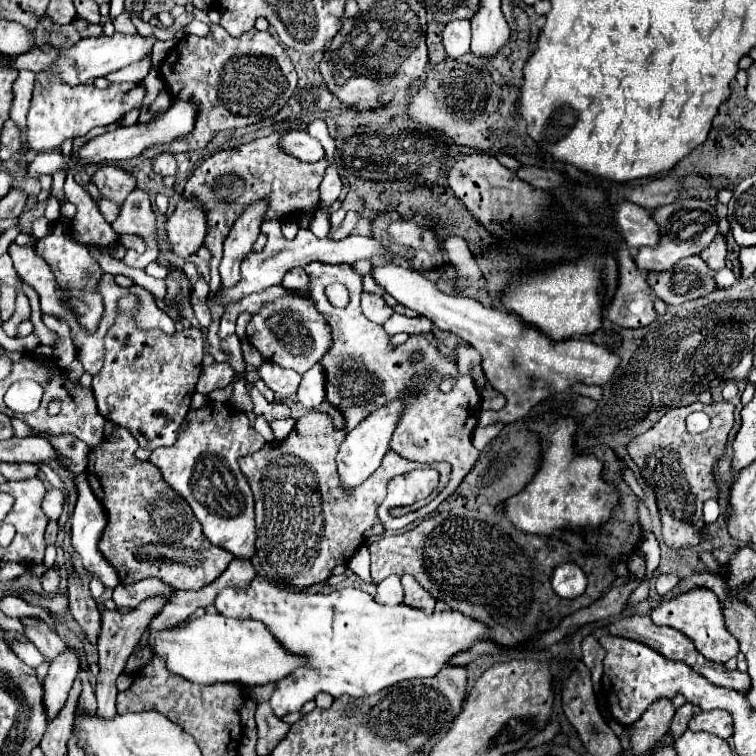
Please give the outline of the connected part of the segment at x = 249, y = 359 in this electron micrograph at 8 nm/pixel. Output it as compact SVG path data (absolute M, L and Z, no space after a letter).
M247 338L241 340L241 346L243 346L243 356L245 356L245 362L247 364L253 364L255 368L259 368L265 362L265 358L257 352L257 348Z

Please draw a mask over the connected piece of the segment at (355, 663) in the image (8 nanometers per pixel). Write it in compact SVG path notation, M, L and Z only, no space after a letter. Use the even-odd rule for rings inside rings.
M259 576L247 590L225 588L217 596L215 608L223 616L265 622L287 650L307 656L309 664L305 668L277 682L271 696L271 708L277 718L301 710L319 692L361 698L403 680L433 678L441 668L449 666L455 654L469 650L475 642L489 640L489 626L461 612L435 610L427 616L423 610L409 608L407 604L383 606L357 588L305 596L299 590L269 584Z

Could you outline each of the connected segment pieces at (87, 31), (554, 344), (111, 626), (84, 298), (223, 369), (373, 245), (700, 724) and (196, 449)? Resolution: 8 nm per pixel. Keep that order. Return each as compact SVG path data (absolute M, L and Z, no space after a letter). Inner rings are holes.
M77 18L77 20L73 22L73 26L77 28L77 32L79 32L81 38L89 38L89 36L99 36L99 34L101 34L101 26L99 26L99 24L89 24L89 22L83 20L83 18Z
M389 264L383 268L373 268L371 274L377 280L377 284L381 284L399 304L419 312L421 316L427 316L429 320L435 322L437 328L461 336L461 339L469 342L475 350L479 350L489 384L507 398L503 410L493 415L488 415L486 411L479 413L479 427L499 421L509 424L517 418L523 418L541 400L557 392L565 392L575 382L603 386L605 382L611 380L619 364L617 354L605 350L603 346L593 344L587 336L553 340L545 336L539 328L525 324L513 314L501 312L497 308L485 308L483 304L461 296L451 300L449 294L443 294L433 282L401 266Z
M157 594L151 596L147 600L143 600L137 608L133 608L133 612L109 612L105 610L101 616L101 634L99 634L99 676L97 676L97 688L95 688L95 696L97 696L97 714L105 716L105 720L109 720L109 716L117 716L117 708L115 708L115 696L117 696L117 688L115 688L115 680L121 676L121 672L125 670L125 662L127 658L133 654L135 644L139 642L141 634L145 632L147 624L161 612L161 608L167 604L169 596Z
M57 220L57 222L51 222L49 234L45 238L37 240L33 248L49 264L51 272L55 274L57 286L65 294L65 300L63 300L65 308L69 312L73 312L73 316L77 318L77 322L81 324L81 328L85 332L95 332L97 322L101 322L101 312L103 312L101 294L97 292L97 280L101 280L103 270L101 270L99 262L91 256L89 246L83 244L83 242L79 242L73 236L73 226L69 222ZM87 274L91 274L91 276L87 276Z
M213 364L203 368L199 382L197 382L197 392L210 394L214 390L227 388L233 382L235 370L229 364Z
M267 220L261 226L261 232L269 236L267 246L263 248L263 252L251 252L241 265L241 280L229 290L225 292L223 288L217 292L217 296L213 296L209 302L211 304L219 304L223 310L229 308L229 304L235 304L235 300L241 300L241 296L247 294L255 294L255 292L263 292L265 288L277 286L281 284L283 276L295 268L295 266L307 266L309 262L325 262L325 264L353 264L357 260L385 260L387 252L385 246L377 240L377 238L367 238L367 236L347 236L345 240L331 240L331 238L317 238L308 228L300 228L300 235L292 240L285 240L281 234L281 222L277 220Z
M725 710L701 712L689 720L689 730L703 730L729 740L733 736L733 716L729 716Z
M209 402L199 410L191 410L187 414L187 422L189 426L185 432L181 432L177 442L167 448L157 448L151 454L149 462L161 470L163 480L191 506L193 514L203 526L203 534L209 538L211 544L229 550L235 558L251 558L255 552L255 508L253 508L255 502L253 502L251 488L241 468L237 466L237 460L245 454L259 452L265 446L265 440L261 434L255 432L255 428L251 428L245 412L237 411L228 404Z

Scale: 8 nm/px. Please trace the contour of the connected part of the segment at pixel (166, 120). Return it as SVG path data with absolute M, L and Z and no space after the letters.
M177 100L163 116L157 116L149 124L121 126L121 128L117 128L113 132L107 132L103 136L93 138L87 146L83 146L77 154L73 154L73 158L79 158L79 162L93 162L93 164L99 164L103 160L129 160L129 158L137 158L147 148L153 148L157 144L171 144L171 142L191 134L193 128L195 128L195 122L197 122L197 110L199 110L199 104Z

